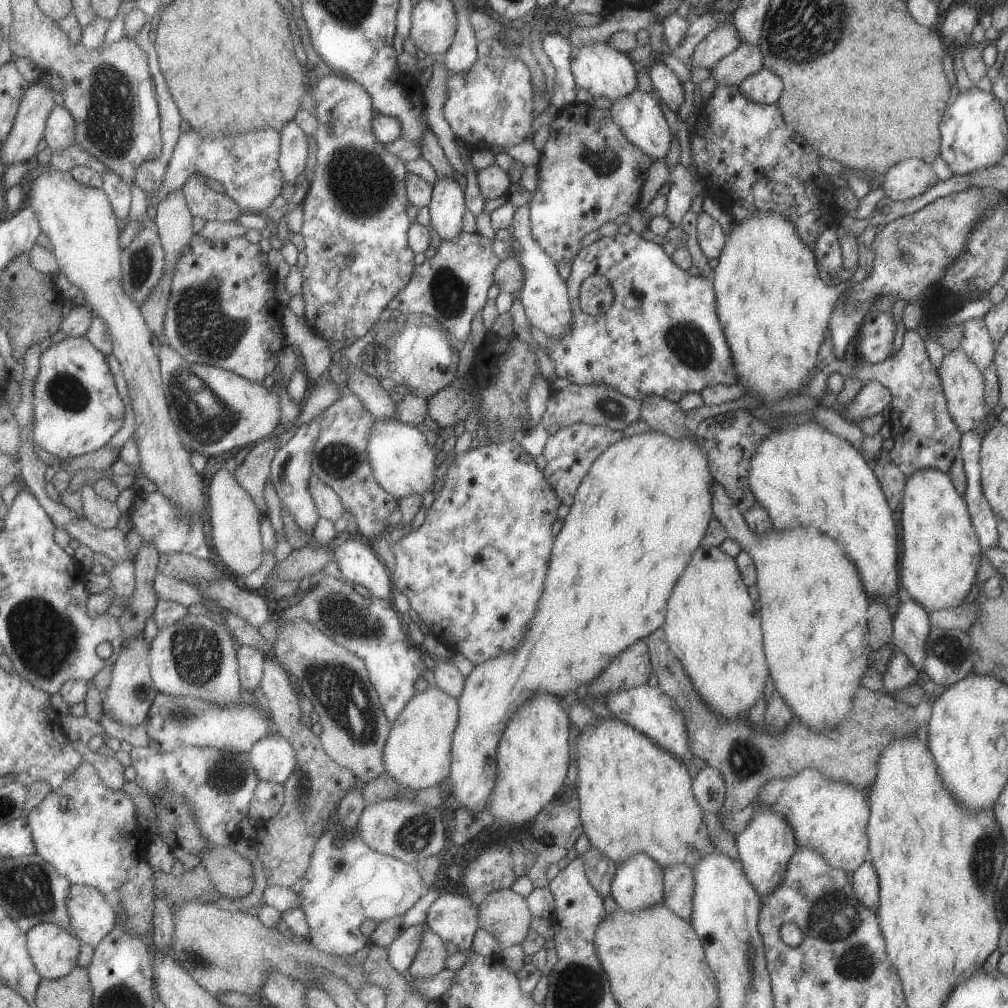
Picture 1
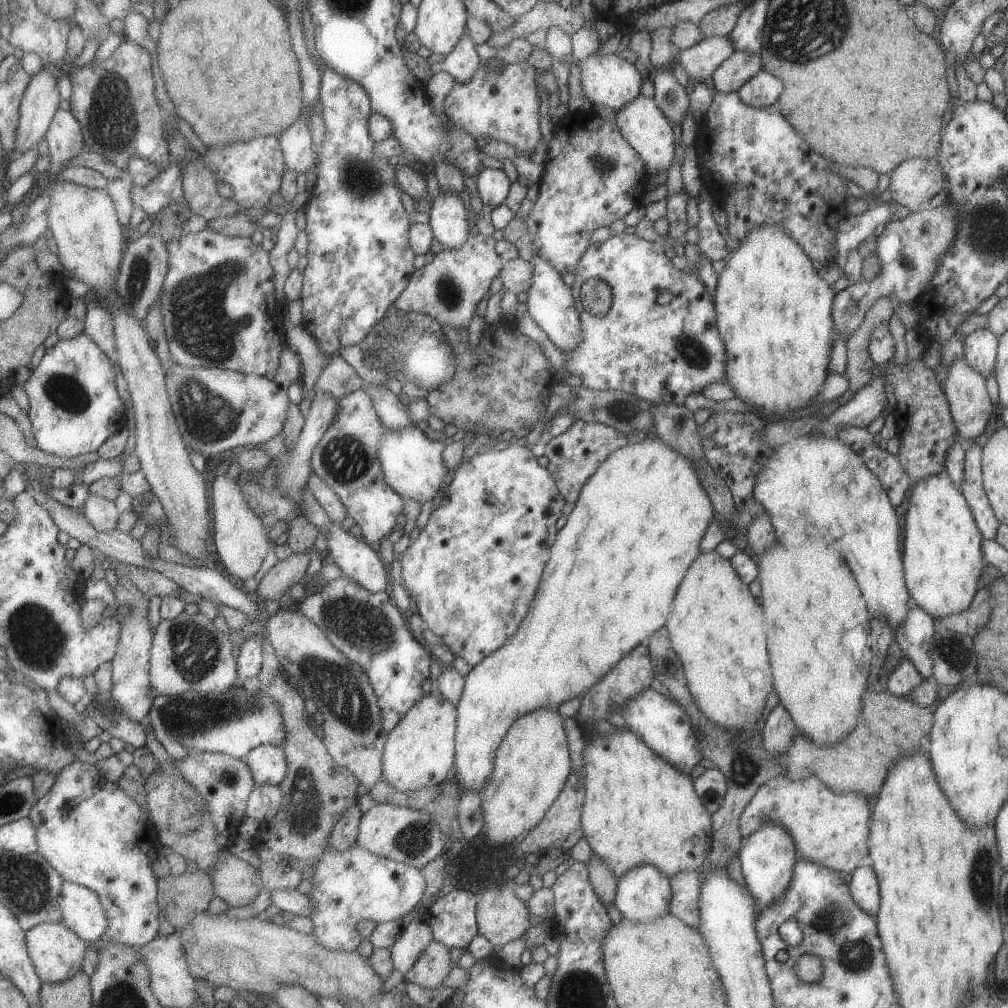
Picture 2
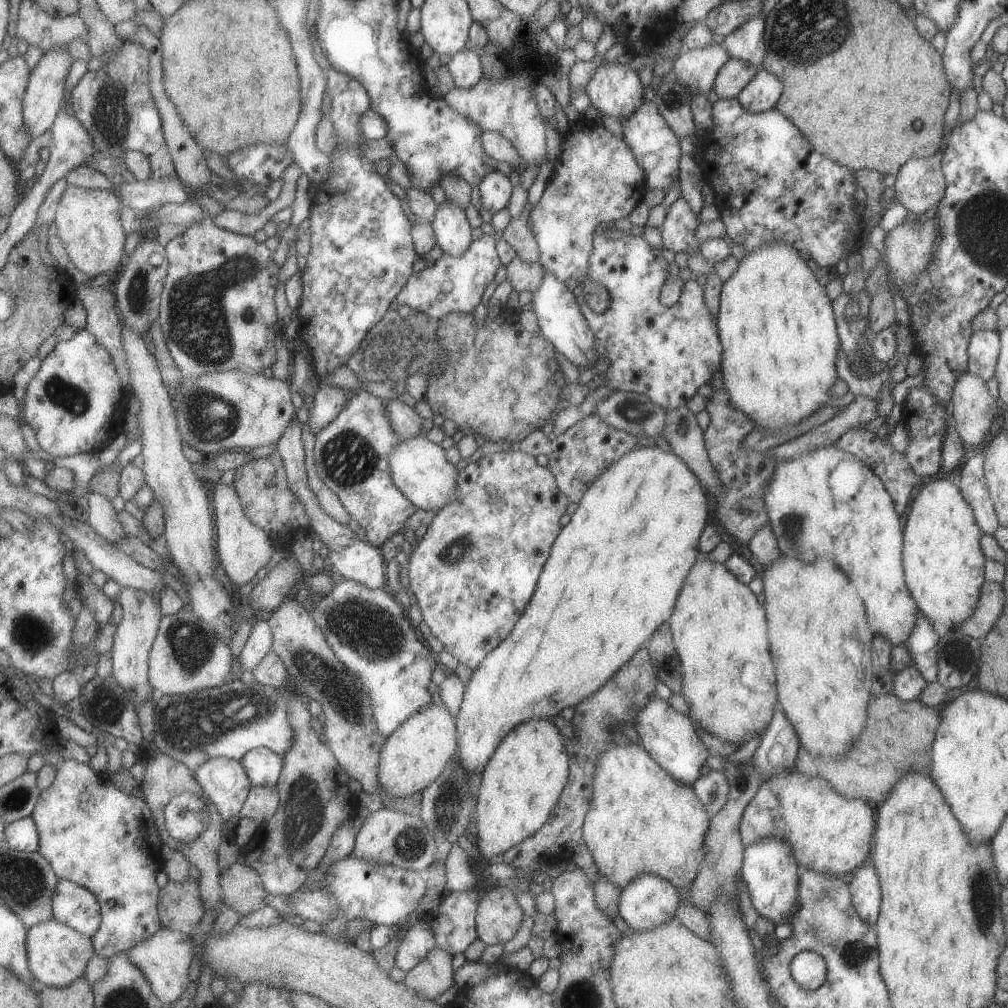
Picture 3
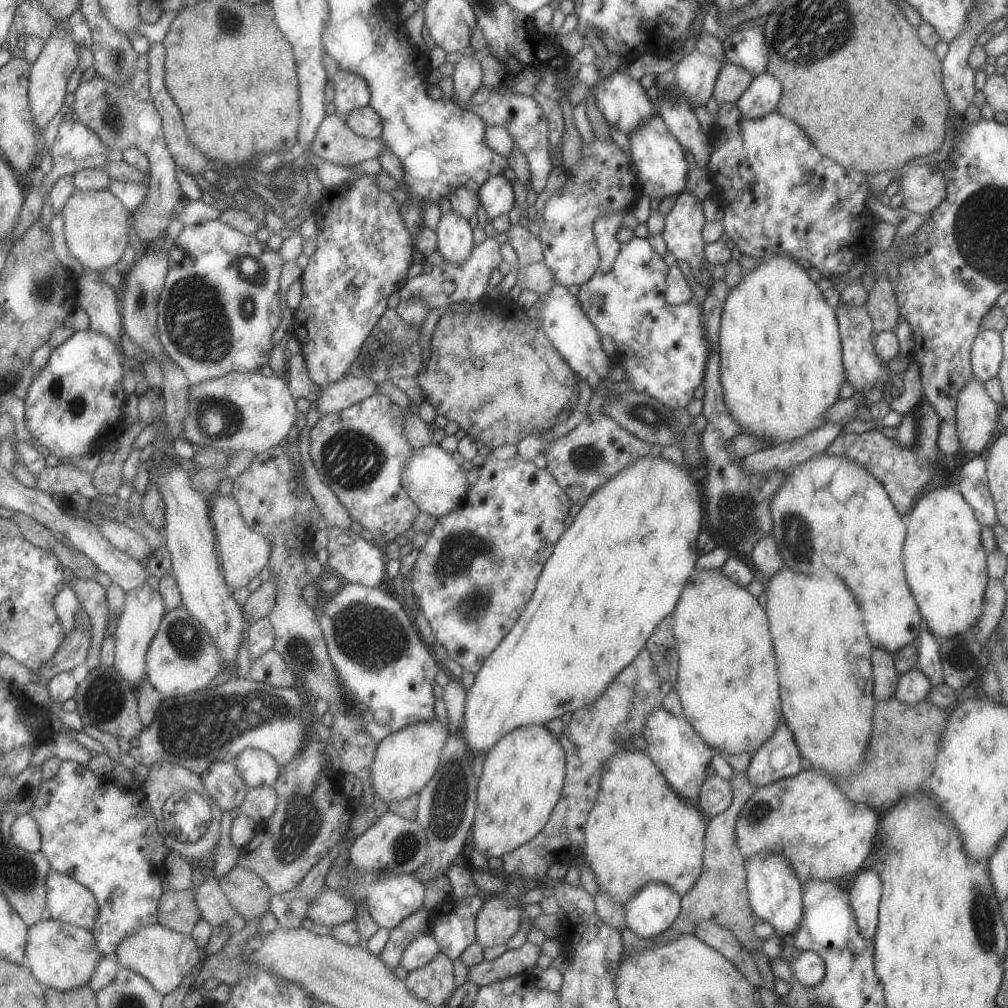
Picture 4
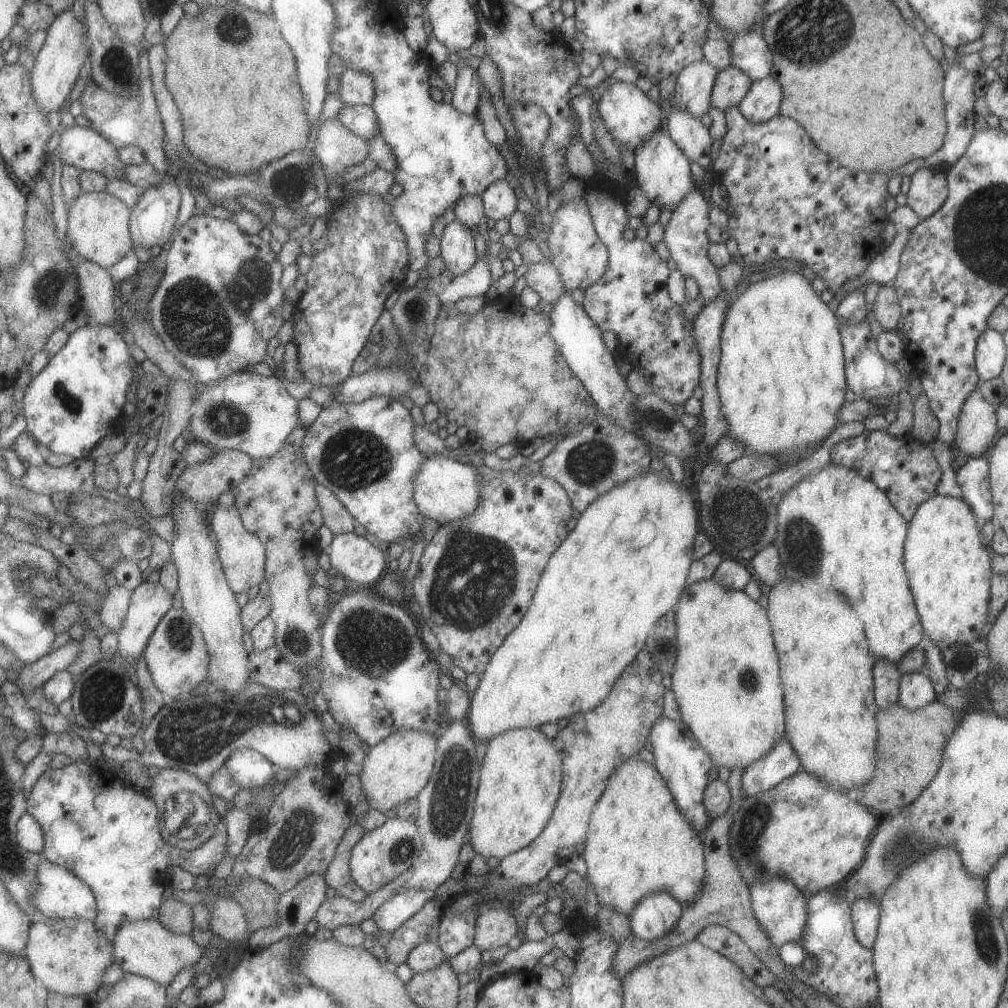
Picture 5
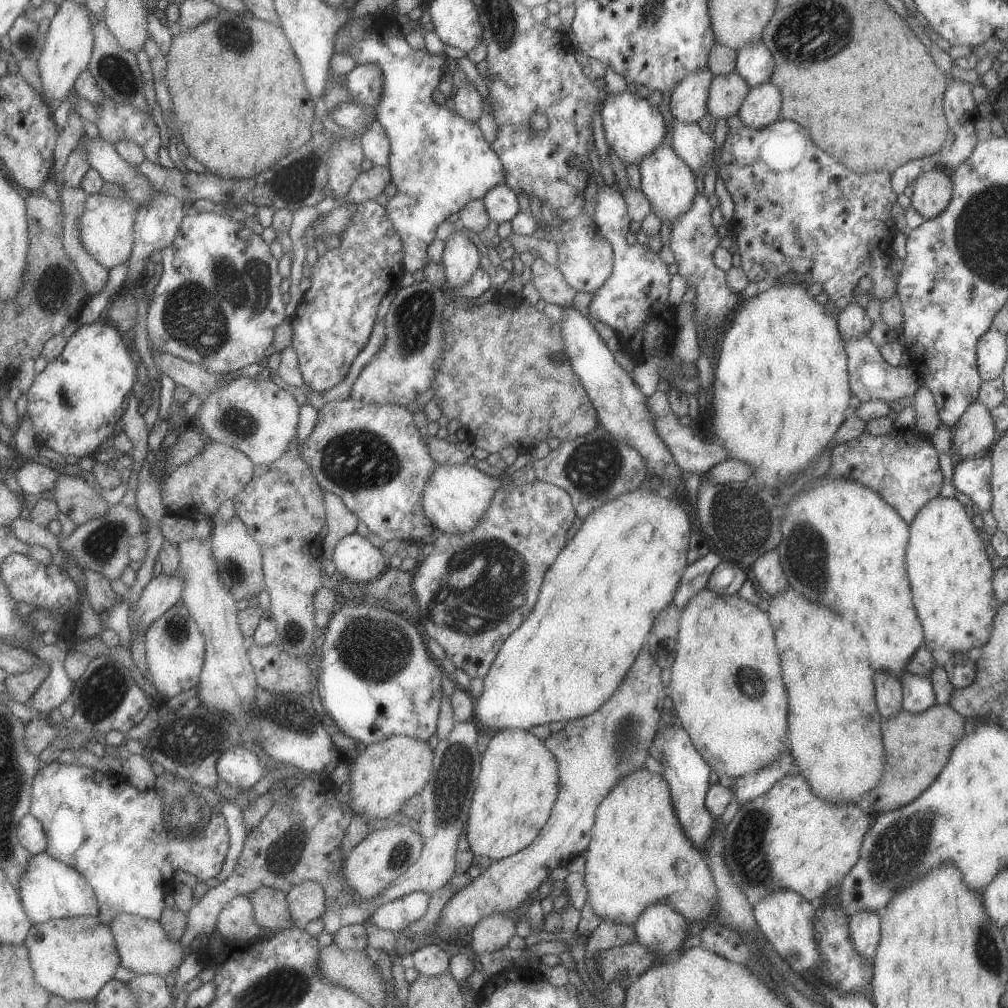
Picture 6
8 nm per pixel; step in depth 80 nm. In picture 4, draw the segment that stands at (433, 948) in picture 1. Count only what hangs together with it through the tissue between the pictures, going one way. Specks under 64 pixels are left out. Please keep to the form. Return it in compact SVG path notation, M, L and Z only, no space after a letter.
M437 953L431 962L414 971L408 971L404 988L413 993L415 998L430 1005L447 1004L455 990L453 981L452 960L444 954Z

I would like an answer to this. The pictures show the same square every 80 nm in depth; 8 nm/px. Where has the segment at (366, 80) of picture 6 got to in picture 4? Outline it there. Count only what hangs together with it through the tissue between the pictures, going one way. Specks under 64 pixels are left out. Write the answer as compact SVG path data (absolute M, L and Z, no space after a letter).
M339 69L331 78L333 82L335 115L344 122L344 116L354 108L364 107L370 99L368 84L358 74Z

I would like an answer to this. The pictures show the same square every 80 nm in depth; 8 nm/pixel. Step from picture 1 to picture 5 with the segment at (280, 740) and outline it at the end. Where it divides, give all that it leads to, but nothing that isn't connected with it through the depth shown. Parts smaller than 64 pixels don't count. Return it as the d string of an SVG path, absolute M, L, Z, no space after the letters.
M240 748L235 749L222 762L233 782L240 789L250 789L262 786L273 778L276 768L262 754L256 750Z

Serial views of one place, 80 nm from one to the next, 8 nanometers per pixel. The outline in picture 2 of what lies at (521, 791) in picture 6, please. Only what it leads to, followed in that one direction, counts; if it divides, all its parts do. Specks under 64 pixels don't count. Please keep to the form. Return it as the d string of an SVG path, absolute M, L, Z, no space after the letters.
M539 708L513 720L493 758L493 770L480 792L485 838L493 846L509 846L529 832L551 806L568 780L571 762L563 718L557 709Z

